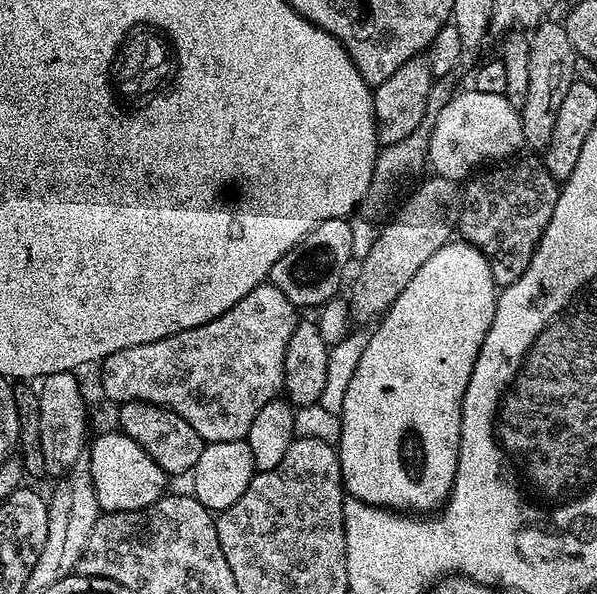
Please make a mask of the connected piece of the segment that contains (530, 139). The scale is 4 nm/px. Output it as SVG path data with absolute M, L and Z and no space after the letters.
M547 19L534 26L529 34L530 54L528 55L528 95L526 102L520 107L523 123L523 139L527 146L545 151L548 143L552 139L552 127L556 125L556 114L560 111L560 103L564 100L564 94L568 92L568 87L576 80L574 68L580 64L580 58L574 52L572 39L568 39L568 31L561 20Z

